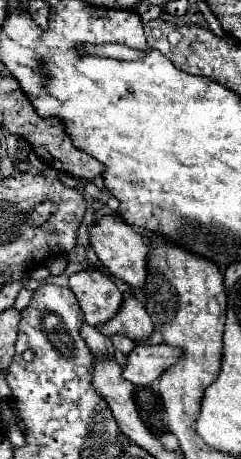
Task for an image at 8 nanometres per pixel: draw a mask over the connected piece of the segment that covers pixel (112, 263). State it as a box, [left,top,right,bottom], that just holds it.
[89,217,149,289]

